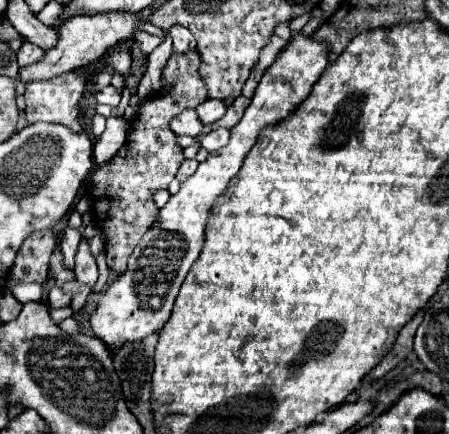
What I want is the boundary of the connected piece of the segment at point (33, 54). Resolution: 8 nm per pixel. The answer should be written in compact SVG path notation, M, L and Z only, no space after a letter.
M24 41L22 47L20 47L20 51L18 51L18 65L20 65L20 67L32 65L32 63L36 63L38 59L42 59L42 55L44 55L44 51L42 51L40 47L36 47L34 43Z

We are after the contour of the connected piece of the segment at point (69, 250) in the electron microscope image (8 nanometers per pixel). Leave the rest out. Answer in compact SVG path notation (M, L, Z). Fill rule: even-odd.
M66 227L66 229L64 229L62 251L64 251L64 265L66 265L68 269L74 269L74 255L76 255L80 237L82 237L82 233L80 233L78 229L72 229L72 227Z

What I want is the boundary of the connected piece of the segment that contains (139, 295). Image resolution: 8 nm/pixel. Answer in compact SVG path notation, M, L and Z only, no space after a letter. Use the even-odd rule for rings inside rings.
M302 33L292 37L290 45L280 51L276 61L264 73L242 121L232 129L230 143L220 151L210 153L208 159L198 165L196 173L180 185L180 191L160 209L156 223L146 231L130 255L126 271L106 289L90 315L94 335L108 345L112 355L114 351L120 351L126 341L140 341L152 333L160 333L164 323L170 319L172 305L188 269L202 251L202 233L214 201L226 191L230 179L240 171L244 157L258 141L260 131L284 121L310 95L312 85L328 67L328 55L330 47L326 43L316 43L312 37L304 37Z

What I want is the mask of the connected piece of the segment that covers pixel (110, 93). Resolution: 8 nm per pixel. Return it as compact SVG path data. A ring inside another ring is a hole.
M104 87L104 91L100 91L98 95L96 95L96 101L98 103L106 103L106 105L112 105L112 107L118 107L118 103L120 103L120 99L122 99L122 91L120 89L114 89L114 87Z

